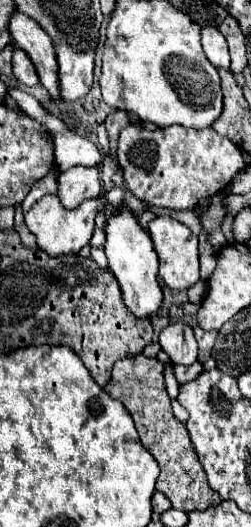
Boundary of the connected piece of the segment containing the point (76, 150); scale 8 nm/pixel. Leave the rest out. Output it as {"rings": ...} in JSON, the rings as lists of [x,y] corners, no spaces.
{"rings":[[[52,130],[54,146],[56,146],[56,164],[60,170],[70,166],[98,166],[102,162],[102,154],[98,148],[84,136],[72,130]]]}

